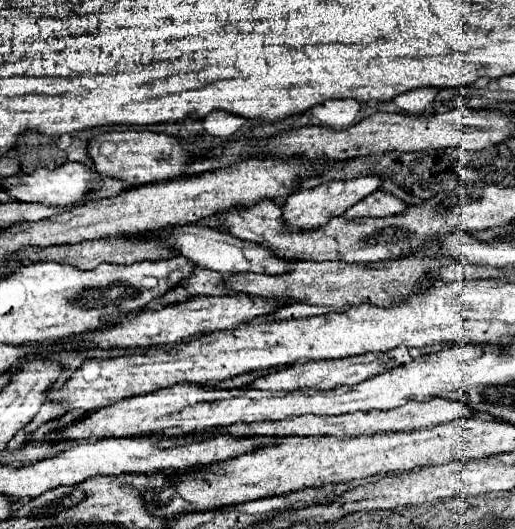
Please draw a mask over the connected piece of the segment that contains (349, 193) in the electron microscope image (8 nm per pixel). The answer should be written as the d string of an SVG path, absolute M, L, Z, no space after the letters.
M363 175L363 177L355 177L355 179L347 179L347 181L329 181L329 183L321 183L313 189L299 189L295 193L291 193L283 205L283 219L285 223L299 231L299 229L313 229L313 227L321 227L325 225L331 217L339 217L343 215L349 207L353 207L357 201L365 199L367 195L371 195L373 191L381 189L383 179L379 175Z

